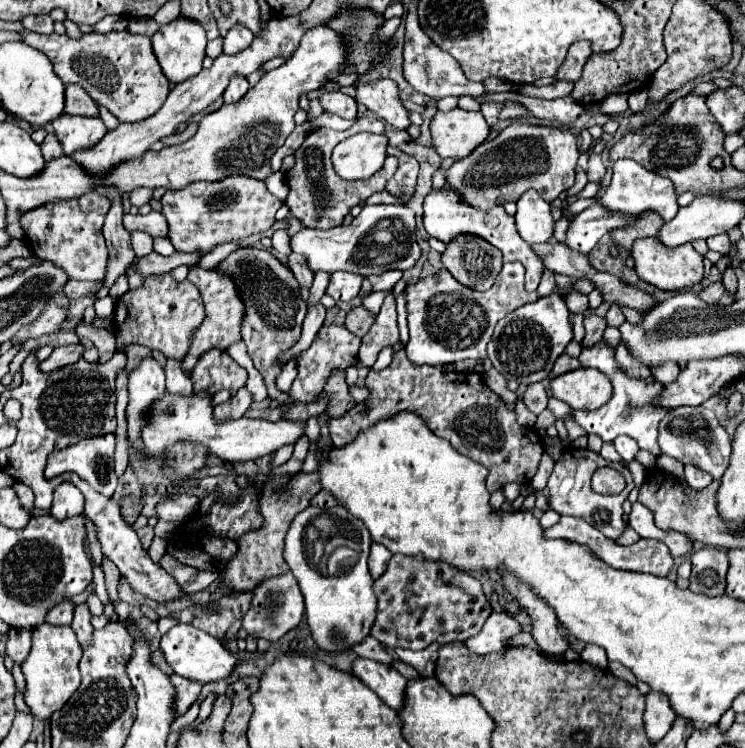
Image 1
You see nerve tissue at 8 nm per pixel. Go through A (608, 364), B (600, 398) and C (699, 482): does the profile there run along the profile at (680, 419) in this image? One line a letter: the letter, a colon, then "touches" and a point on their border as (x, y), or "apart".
A: touches (658, 431)
B: apart
C: touches (701, 469)

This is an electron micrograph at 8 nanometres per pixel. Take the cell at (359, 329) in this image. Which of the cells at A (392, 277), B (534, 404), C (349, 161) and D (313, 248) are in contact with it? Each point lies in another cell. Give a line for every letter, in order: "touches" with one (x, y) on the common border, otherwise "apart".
A: apart
B: apart
C: apart
D: apart

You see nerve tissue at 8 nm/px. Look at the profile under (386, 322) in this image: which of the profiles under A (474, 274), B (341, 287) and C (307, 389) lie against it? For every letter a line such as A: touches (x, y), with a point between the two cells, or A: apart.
A: apart
B: apart
C: touches (358, 349)

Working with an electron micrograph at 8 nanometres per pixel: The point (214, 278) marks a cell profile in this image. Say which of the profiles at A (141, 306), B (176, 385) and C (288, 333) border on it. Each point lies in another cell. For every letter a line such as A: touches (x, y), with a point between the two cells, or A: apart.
A: touches (203, 318)
B: touches (183, 370)
C: touches (239, 295)

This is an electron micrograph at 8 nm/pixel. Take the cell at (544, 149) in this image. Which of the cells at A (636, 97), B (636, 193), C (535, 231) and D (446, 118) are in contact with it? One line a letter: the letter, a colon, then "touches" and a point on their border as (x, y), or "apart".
A: apart
B: apart
C: touches (535, 191)
D: touches (472, 151)

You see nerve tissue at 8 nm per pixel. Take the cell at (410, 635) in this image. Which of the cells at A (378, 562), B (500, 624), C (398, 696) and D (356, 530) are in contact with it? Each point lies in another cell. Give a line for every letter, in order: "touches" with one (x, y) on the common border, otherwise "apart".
A: touches (385, 568)
B: touches (481, 628)
C: apart
D: touches (376, 607)

